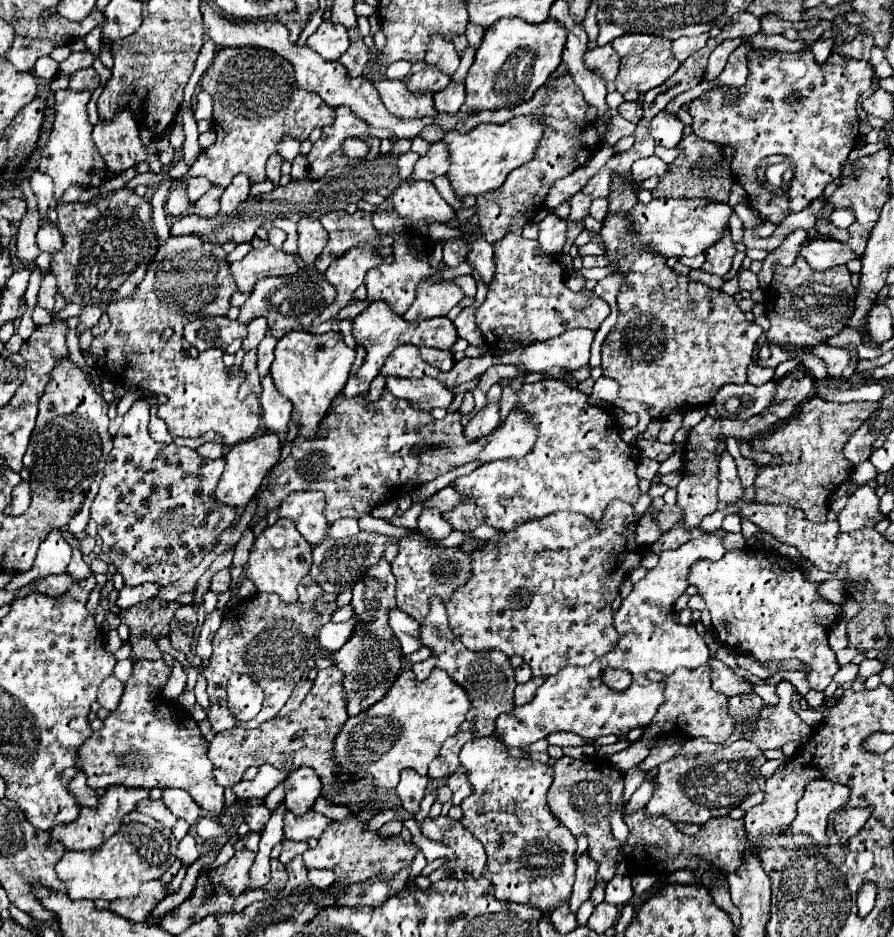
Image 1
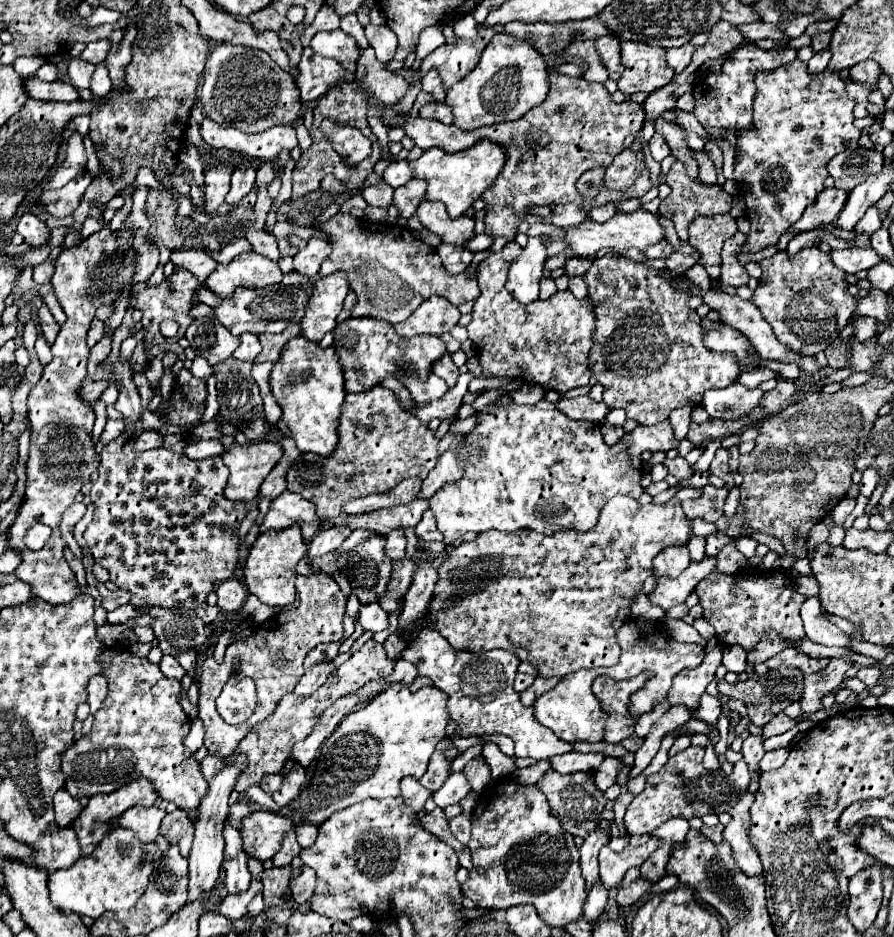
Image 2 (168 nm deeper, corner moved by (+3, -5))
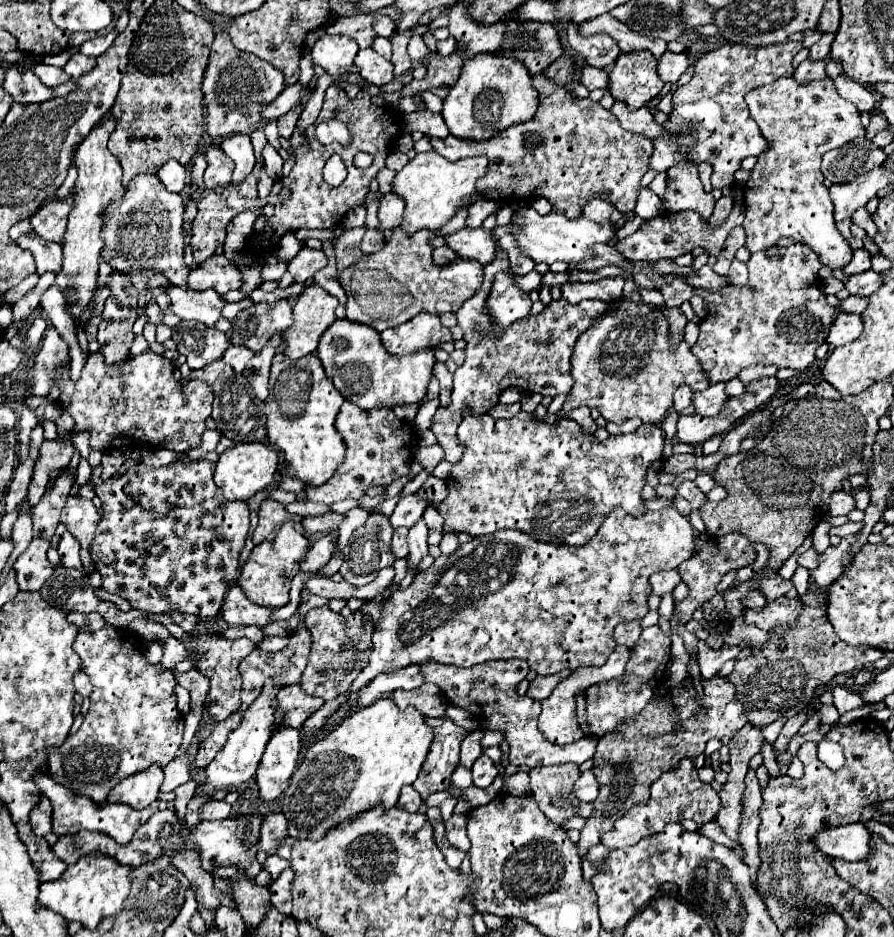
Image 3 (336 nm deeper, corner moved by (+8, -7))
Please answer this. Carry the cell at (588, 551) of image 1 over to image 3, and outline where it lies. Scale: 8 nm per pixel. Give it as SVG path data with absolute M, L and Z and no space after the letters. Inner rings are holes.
M667 507L667 509L661 509L661 511L649 511L645 513L643 517L631 517L627 515L623 509L615 509L601 525L601 529L597 531L597 535L585 543L583 547L567 547L567 545L551 545L551 543L541 543L541 541L535 541L531 535L527 533L521 533L521 531L499 531L499 533L493 533L493 535L483 535L483 537L475 537L473 541L469 543L477 543L477 551L471 551L471 553L453 553L453 555L441 555L439 559L435 559L435 563L421 571L413 583L407 587L407 589L399 589L399 591L393 591L393 595L383 603L383 609L381 609L381 617L377 621L377 627L375 627L375 633L373 633L373 651L371 651L371 657L369 657L369 665L357 675L357 679L351 683L351 687L347 689L347 693L341 693L337 695L335 699L329 699L321 705L321 709L317 709L305 723L303 723L303 731L305 733L315 733L319 731L321 727L325 727L327 719L343 705L347 705L349 697L353 693L359 693L363 687L367 687L377 675L381 673L391 673L391 671L397 671L397 669L403 669L407 665L423 665L427 661L439 661L439 663L449 663L449 665L457 665L457 667L471 667L471 665L477 665L477 663L485 663L485 661L493 661L493 659L525 659L531 669L537 673L537 675L553 675L553 673L559 673L563 669L577 669L577 667L599 667L607 661L607 657L611 655L611 651L615 649L615 643L613 643L613 629L617 623L621 621L633 621L633 619L643 619L649 611L647 607L647 599L651 595L651 585L649 585L649 577L657 571L671 571L671 569L677 569L683 561L687 561L689 557L693 557L695 553L695 539L697 539L697 533L695 533L695 527L687 521L687 517L683 517L675 507Z

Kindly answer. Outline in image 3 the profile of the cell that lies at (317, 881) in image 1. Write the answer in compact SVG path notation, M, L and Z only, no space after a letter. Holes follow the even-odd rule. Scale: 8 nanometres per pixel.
M285 869L269 885L269 893L271 893L269 901L283 915L291 915L291 881L293 881L293 873L291 873L291 869Z

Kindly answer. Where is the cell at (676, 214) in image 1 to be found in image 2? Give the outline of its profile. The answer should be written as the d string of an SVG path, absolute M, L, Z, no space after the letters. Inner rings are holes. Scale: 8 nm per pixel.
M640 207L640 209L636 209L632 213L626 213L626 215L624 213L616 213L606 223L592 223L592 221L586 219L584 223L580 223L576 227L568 227L568 233L566 233L564 239L570 243L572 255L594 259L600 249L608 249L608 247L612 251L620 253L620 255L624 251L628 251L628 249L640 249L640 251L644 251L646 247L652 247L652 245L664 241L666 239L666 231L660 225L660 217L658 215L654 215L654 213L650 213L650 211L646 211L646 209Z

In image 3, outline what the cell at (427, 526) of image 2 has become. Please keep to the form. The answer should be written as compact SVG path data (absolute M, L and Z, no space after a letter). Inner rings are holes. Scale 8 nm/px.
M427 507L423 519L429 525L429 545L439 545L443 537L443 517L435 507Z

